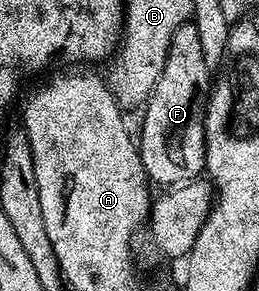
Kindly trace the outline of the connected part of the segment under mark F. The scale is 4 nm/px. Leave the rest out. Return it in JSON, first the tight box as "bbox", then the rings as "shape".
{"bbox":[138,23,210,187],"shape":[[[187,23],[178,27],[173,38],[170,39],[169,53],[166,55],[165,66],[161,75],[149,95],[147,104],[142,109],[144,122],[138,133],[138,148],[142,167],[146,175],[160,187],[178,186],[189,179],[196,179],[205,172],[204,168],[204,107],[206,104],[206,90],[210,85],[210,66],[206,57],[202,55],[202,42],[198,39],[195,24]]]}

